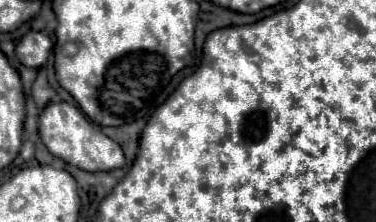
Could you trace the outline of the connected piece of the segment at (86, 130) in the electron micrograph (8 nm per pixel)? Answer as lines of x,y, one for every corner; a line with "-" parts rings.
65,101
49,103
43,109
39,117
39,137
55,157
61,157
65,163
83,171
111,171
125,165
123,149
113,139
103,135
99,127
91,125
75,105

